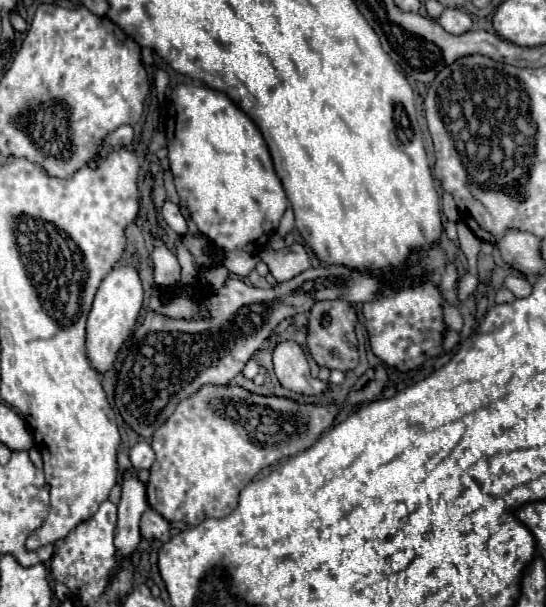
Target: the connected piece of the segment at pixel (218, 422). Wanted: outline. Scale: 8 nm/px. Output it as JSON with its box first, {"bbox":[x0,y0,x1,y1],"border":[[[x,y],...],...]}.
{"bbox":[146,386,338,526],"border":[[[204,386],[192,398],[178,404],[174,414],[164,426],[154,432],[152,448],[156,462],[150,468],[150,480],[146,486],[148,504],[160,512],[168,522],[184,522],[196,526],[206,518],[228,516],[238,506],[240,490],[266,466],[308,450],[320,434],[334,422],[338,414],[336,406],[296,404],[288,398],[258,396],[242,388],[230,386]]]}

